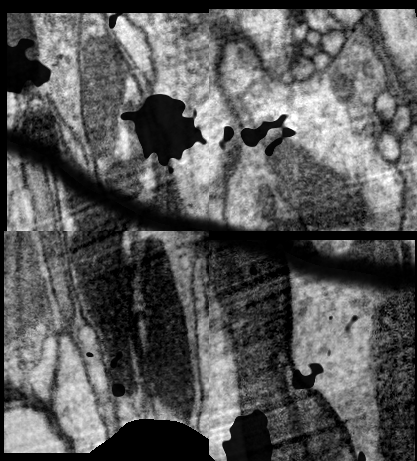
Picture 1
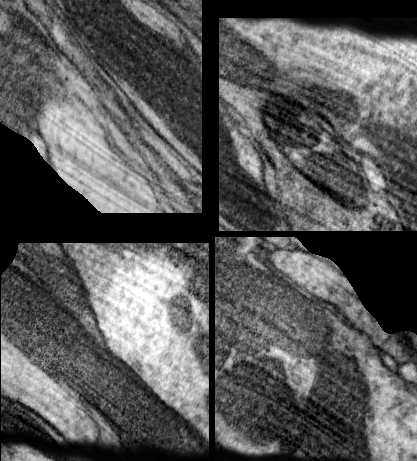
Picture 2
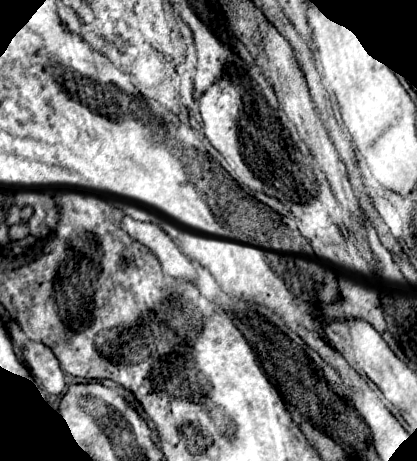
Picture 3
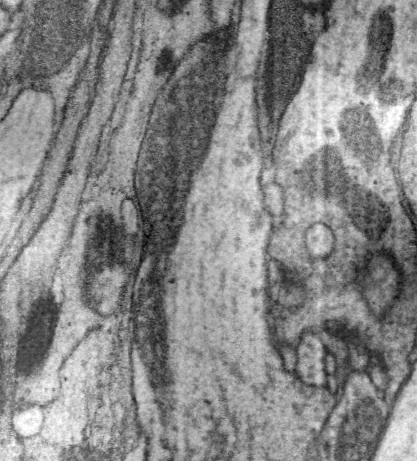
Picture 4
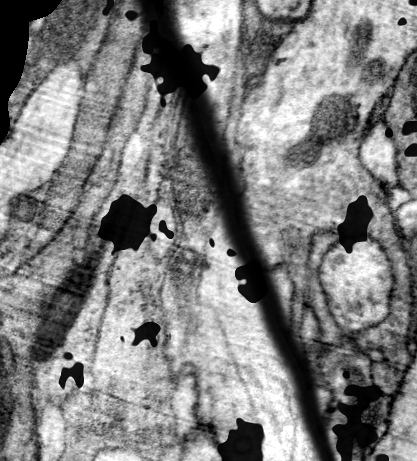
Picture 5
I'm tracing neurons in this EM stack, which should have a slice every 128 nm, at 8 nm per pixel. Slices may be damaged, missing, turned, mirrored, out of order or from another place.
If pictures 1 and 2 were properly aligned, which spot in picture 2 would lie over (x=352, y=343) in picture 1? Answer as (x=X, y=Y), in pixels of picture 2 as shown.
(x=154, y=308)

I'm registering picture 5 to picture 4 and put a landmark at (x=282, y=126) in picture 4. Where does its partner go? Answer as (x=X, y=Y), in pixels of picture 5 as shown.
(x=240, y=134)

